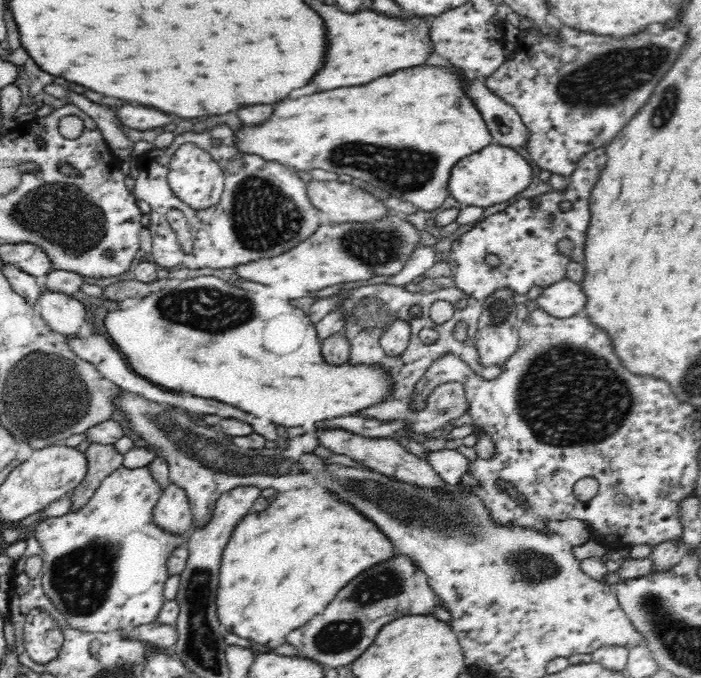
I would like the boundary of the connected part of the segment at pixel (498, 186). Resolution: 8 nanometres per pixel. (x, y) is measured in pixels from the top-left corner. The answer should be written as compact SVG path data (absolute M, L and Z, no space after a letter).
M496 143L485 146L480 152L462 158L452 169L448 182L452 197L462 206L480 206L487 208L512 200L518 193L524 192L532 184L534 168L532 164L516 150Z

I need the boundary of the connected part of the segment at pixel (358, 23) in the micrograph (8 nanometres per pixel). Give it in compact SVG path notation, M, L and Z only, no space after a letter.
M312 2L312 6L322 14L322 18L326 20L326 26L330 30L330 60L328 60L326 70L314 82L322 90L368 84L368 82L372 82L380 76L386 76L394 70L426 64L426 60L434 54L434 45L432 38L430 38L430 24L428 24L426 18L420 18L420 16L388 16L388 14L382 14L382 12L368 8L362 8L361 10L364 10L364 12L354 14L340 10L335 5L322 3L322 6L318 6L316 2Z

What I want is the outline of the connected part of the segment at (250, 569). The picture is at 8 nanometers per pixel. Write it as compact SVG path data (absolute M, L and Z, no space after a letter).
M316 484L312 488L279 492L264 512L246 514L232 532L222 558L218 616L226 626L226 632L240 638L252 638L262 644L282 638L309 622L314 614L322 614L350 580L396 556L394 544L376 522L354 504L340 500L334 490Z

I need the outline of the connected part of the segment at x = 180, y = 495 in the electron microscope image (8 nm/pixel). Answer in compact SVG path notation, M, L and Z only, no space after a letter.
M172 482L165 487L160 500L156 502L154 518L162 529L172 533L190 532L193 516L186 489Z

